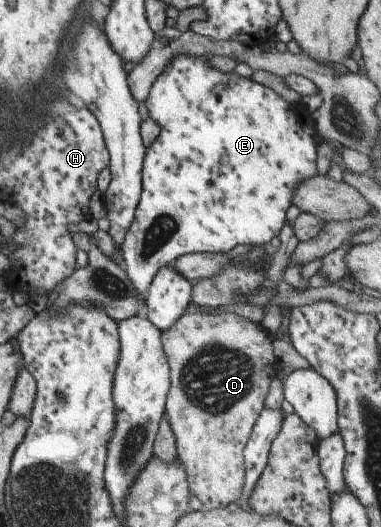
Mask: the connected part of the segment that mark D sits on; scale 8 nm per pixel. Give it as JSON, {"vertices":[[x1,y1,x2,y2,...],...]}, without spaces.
{"vertices":[[235,313,184,314,161,333,171,368,165,415,175,434,177,458,185,466,191,493,202,502,204,509,224,509,230,502,237,503,243,495,243,452,253,426,265,408,272,379,280,369,272,346,275,337,270,336,262,325]]}

